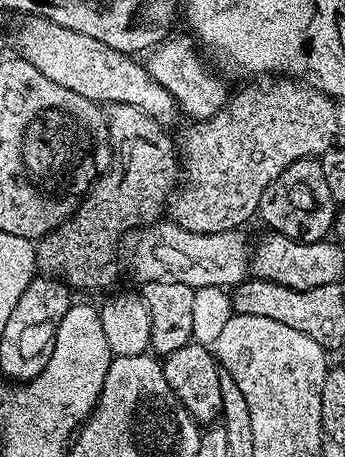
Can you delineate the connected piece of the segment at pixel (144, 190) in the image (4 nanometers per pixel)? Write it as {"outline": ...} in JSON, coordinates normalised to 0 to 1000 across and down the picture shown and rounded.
{"outline":[[[351,225],[322,228],[310,236],[307,258],[313,263],[313,306],[325,319],[325,357],[310,374],[267,403],[267,416],[235,435],[214,464],[188,488],[171,488],[165,497],[125,523],[101,534],[104,543],[104,582],[130,604],[171,606],[200,630],[246,628],[249,635],[267,637],[275,628],[313,628],[325,619],[325,608],[336,602],[336,538],[351,538],[354,525],[374,510],[432,495],[467,477],[478,468],[481,446],[490,442],[493,429],[507,420],[516,407],[516,335],[504,324],[504,304],[484,295],[478,280],[455,269],[449,260],[438,260],[423,247],[412,247],[412,239],[400,239],[388,230],[354,230]]]}

